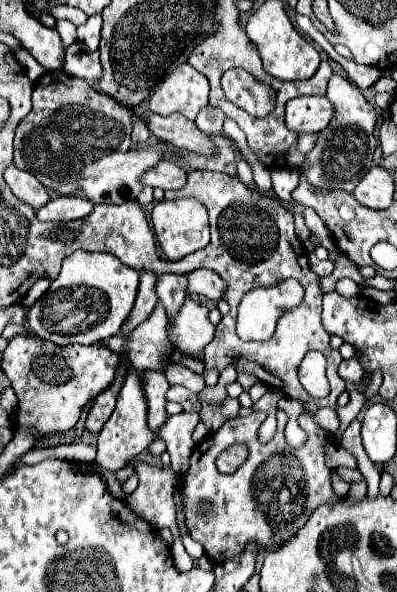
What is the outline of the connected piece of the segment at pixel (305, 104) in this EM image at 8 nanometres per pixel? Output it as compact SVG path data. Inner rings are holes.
M297 97L285 107L285 125L295 133L319 133L331 121L331 101L327 97Z

